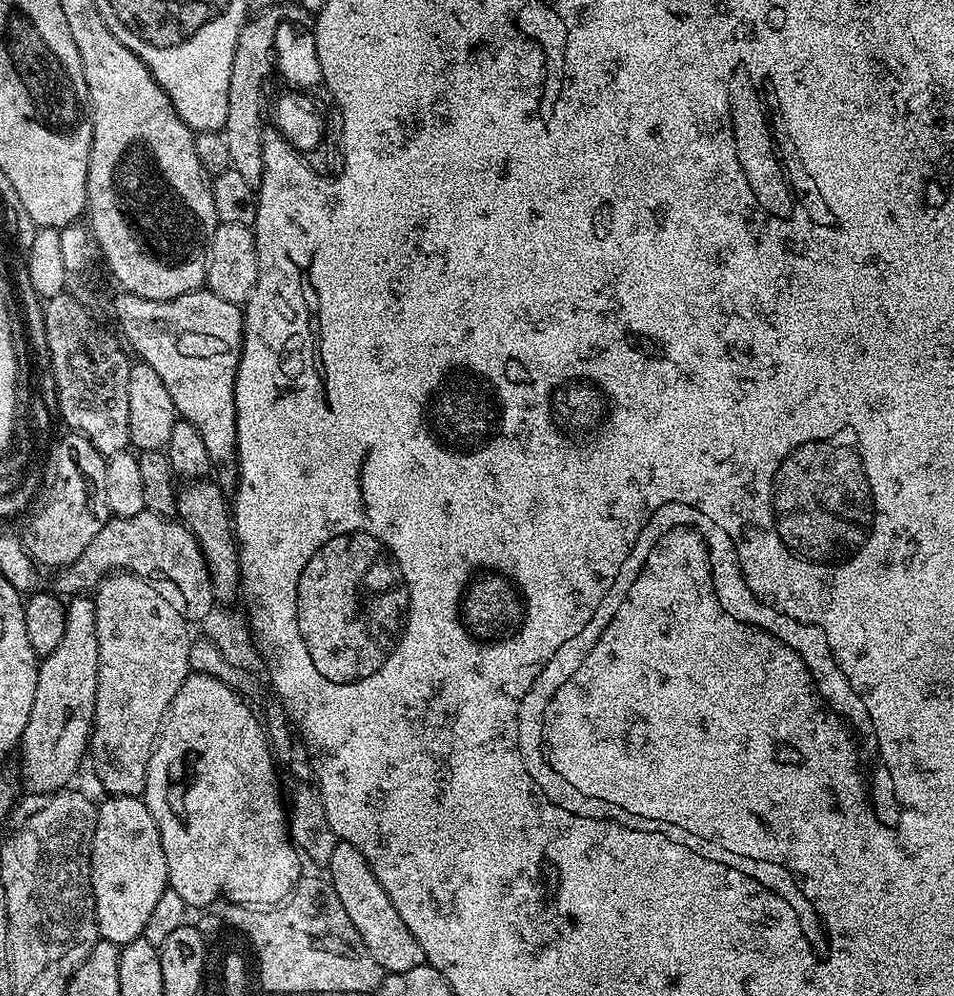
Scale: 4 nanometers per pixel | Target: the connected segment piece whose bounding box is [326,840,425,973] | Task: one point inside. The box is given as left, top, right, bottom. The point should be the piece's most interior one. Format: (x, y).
(368, 906)

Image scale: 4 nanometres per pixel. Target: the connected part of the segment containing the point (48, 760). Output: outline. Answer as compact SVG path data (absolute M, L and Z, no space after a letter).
M76 594L67 601L66 630L54 654L43 657L39 665L34 706L18 745L20 776L30 791L55 794L71 785L68 783L79 770L80 759L89 751L96 718L98 626L91 595Z

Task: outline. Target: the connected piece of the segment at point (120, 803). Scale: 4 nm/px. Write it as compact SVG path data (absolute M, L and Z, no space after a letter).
M113 795L104 799L108 800L99 801L96 809L92 843L92 893L96 903L96 925L100 931L100 939L123 946L143 937L146 922L150 922L150 914L158 898L169 891L168 867L154 814L150 814L143 799L140 796Z

